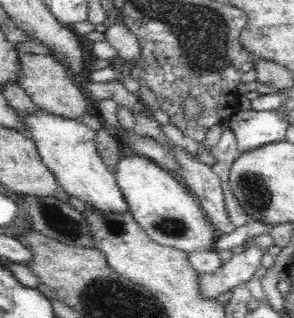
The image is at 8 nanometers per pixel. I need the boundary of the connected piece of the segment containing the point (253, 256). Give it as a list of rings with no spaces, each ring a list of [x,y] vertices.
[[[253,244],[241,253],[234,253],[218,272],[199,274],[201,294],[209,300],[214,300],[228,290],[248,282],[261,267],[260,262],[265,252],[264,249]]]

